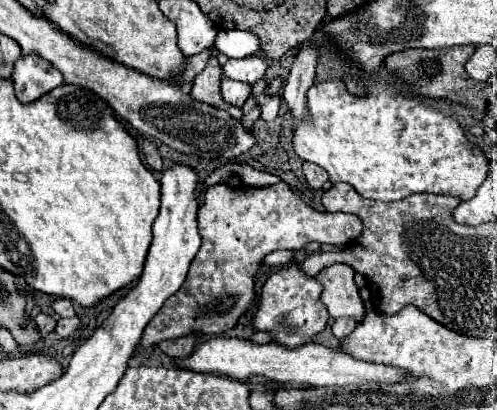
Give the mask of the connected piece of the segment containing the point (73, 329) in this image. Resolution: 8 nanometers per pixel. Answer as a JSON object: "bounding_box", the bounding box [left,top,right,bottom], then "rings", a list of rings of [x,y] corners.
{"bounding_box":[57,317,81,339],"rings":[[[73,317],[73,319],[61,319],[59,323],[57,323],[57,335],[61,337],[61,339],[67,339],[67,337],[71,337],[71,335],[75,335],[77,331],[79,331],[79,327],[81,327],[81,321],[77,319],[77,317]]]}

